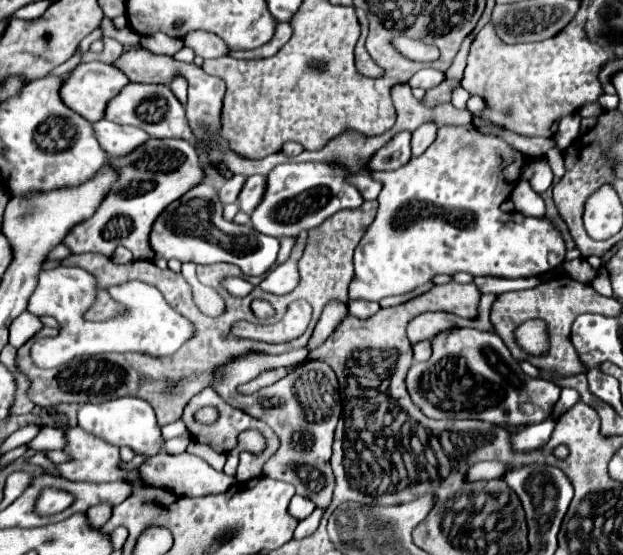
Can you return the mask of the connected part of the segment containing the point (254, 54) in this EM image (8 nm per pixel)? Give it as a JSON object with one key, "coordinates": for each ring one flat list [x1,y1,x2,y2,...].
{"coordinates":[[280,23,280,25,276,25,276,37,268,45,254,49,254,51,232,51,232,57,236,57,236,59,266,59,266,57,272,57,290,41,290,37,292,37,292,27,288,23]]}

